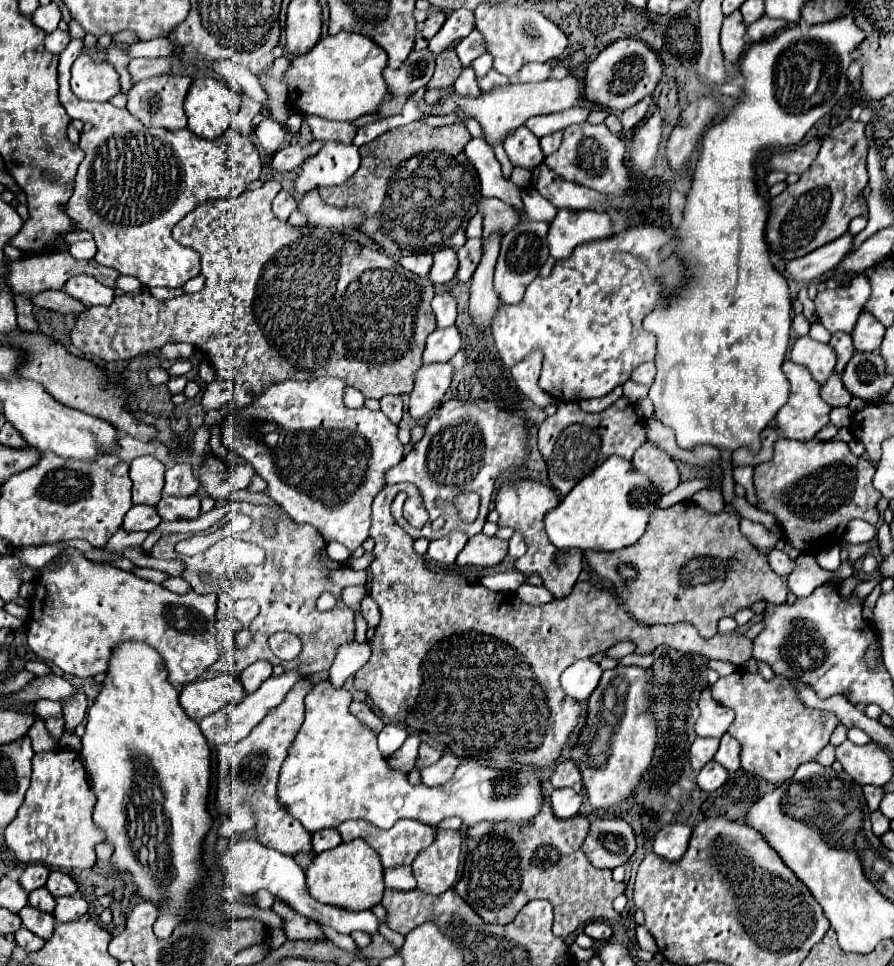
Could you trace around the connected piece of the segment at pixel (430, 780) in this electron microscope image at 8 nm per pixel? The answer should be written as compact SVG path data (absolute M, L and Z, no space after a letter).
M444 754L436 764L422 766L422 768L420 768L422 784L426 784L426 786L446 784L446 782L454 776L458 764L460 764L460 760L458 760L454 754Z

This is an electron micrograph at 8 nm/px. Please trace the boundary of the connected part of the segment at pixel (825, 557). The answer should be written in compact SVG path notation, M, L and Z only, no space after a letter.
M834 546L834 548L828 548L820 554L816 554L816 562L824 568L824 570L830 570L830 572L836 572L842 564L840 560L840 546Z

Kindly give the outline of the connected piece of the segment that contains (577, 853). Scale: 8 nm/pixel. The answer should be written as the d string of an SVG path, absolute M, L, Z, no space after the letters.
M548 802L542 806L542 812L530 822L530 826L526 826L526 828L522 828L522 830L518 830L518 828L506 828L506 826L494 828L494 824L476 824L474 828L468 830L468 838L466 838L468 854L466 854L466 860L464 860L462 878L460 878L460 882L458 882L454 888L456 888L456 892L472 906L472 910L474 910L482 920L486 920L488 924L502 924L502 926L504 926L504 924L510 924L510 922L516 918L516 914L520 912L520 908L522 908L524 904L528 904L530 900L534 900L534 898L548 898L548 900L552 902L552 906L554 906L554 934L560 936L560 938L566 938L568 934L572 934L574 930L578 930L578 928L580 928L582 924L586 924L586 922L594 922L594 920L618 920L620 914L614 912L612 902L614 902L616 896L620 896L620 894L624 892L626 886L624 886L622 882L620 882L620 884L614 882L610 870L600 870L600 868L594 868L594 866L590 864L590 860L588 860L586 854L582 852L582 842L584 842L584 838L588 836L588 830L590 830L588 818L584 818L584 816L574 816L574 818L568 818L568 820L560 820L560 818L556 818L556 816L552 814L552 808L550 808Z

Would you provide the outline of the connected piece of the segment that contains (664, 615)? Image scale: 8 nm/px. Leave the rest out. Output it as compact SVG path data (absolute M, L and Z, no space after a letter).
M678 502L664 510L654 508L648 528L636 544L614 552L586 550L584 558L588 560L592 570L614 584L620 600L638 622L644 622L648 626L690 622L698 628L702 638L712 638L718 632L720 618L734 616L738 610L750 608L754 602L760 600L766 600L770 604L784 604L788 594L788 586L784 584L784 580L776 572L772 572L766 550L760 550L750 540L746 540L738 526L730 524L730 520L724 520L722 526L716 520L712 532L712 518L702 518L702 508L688 502Z

